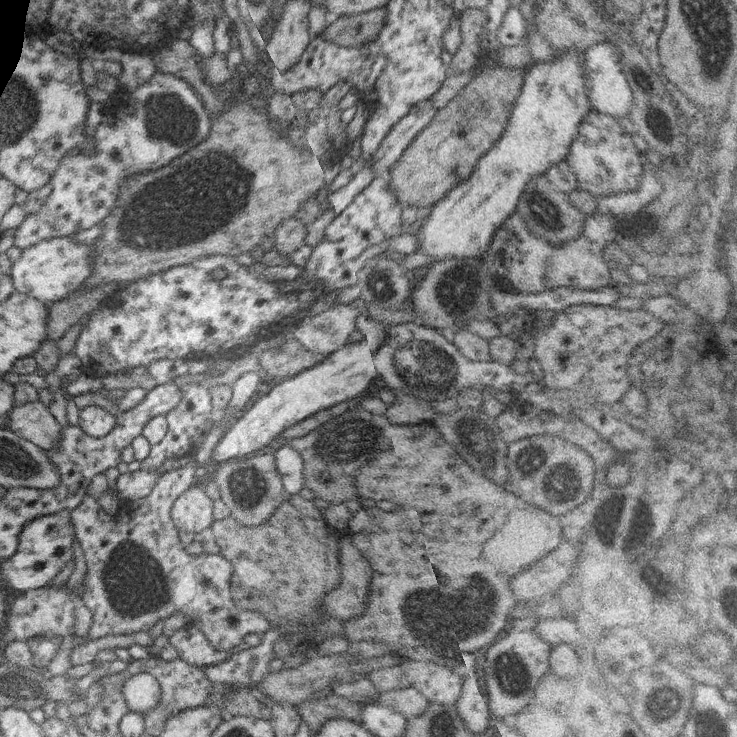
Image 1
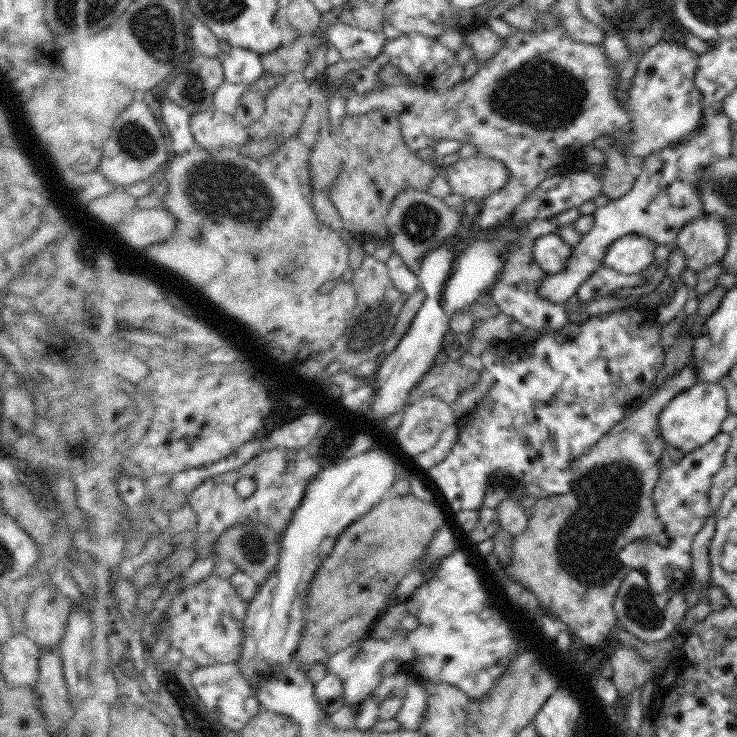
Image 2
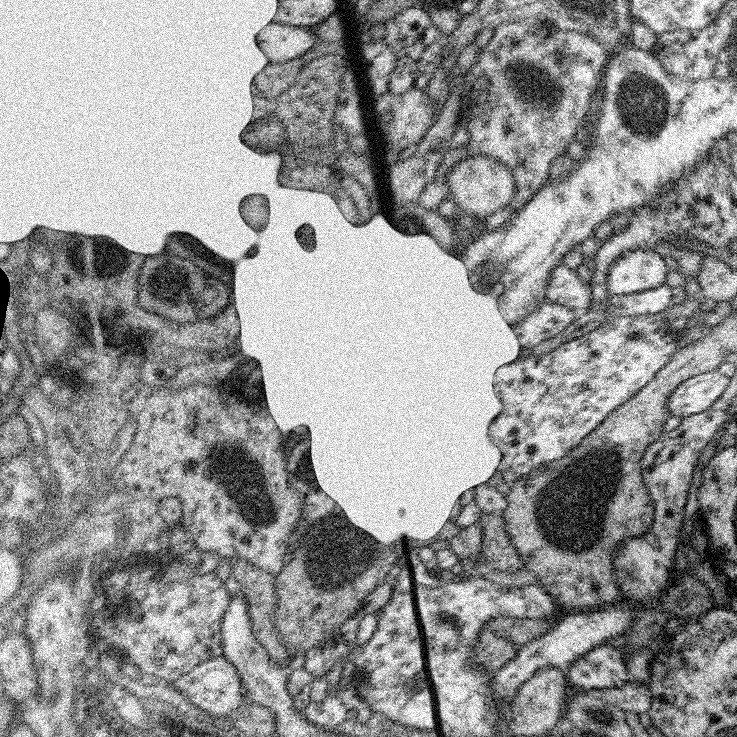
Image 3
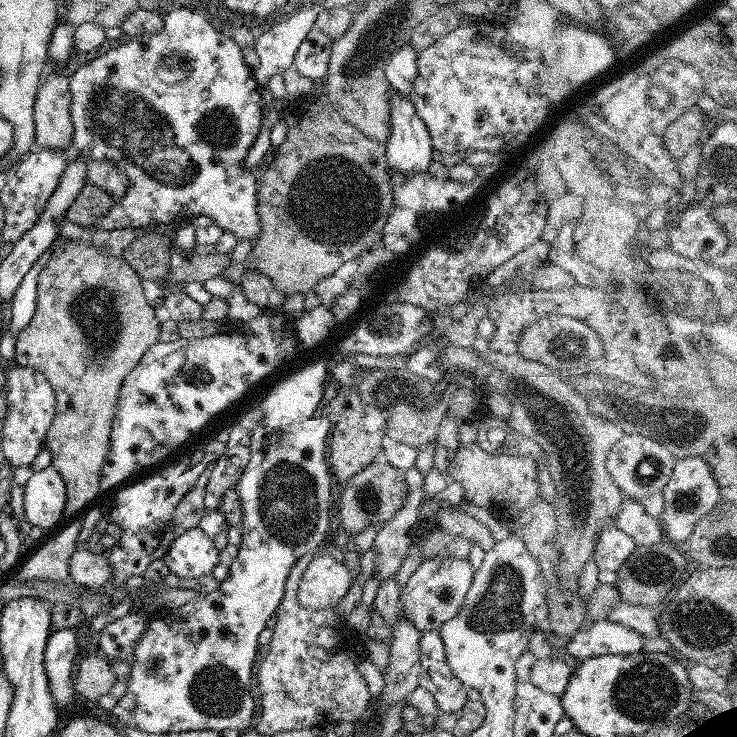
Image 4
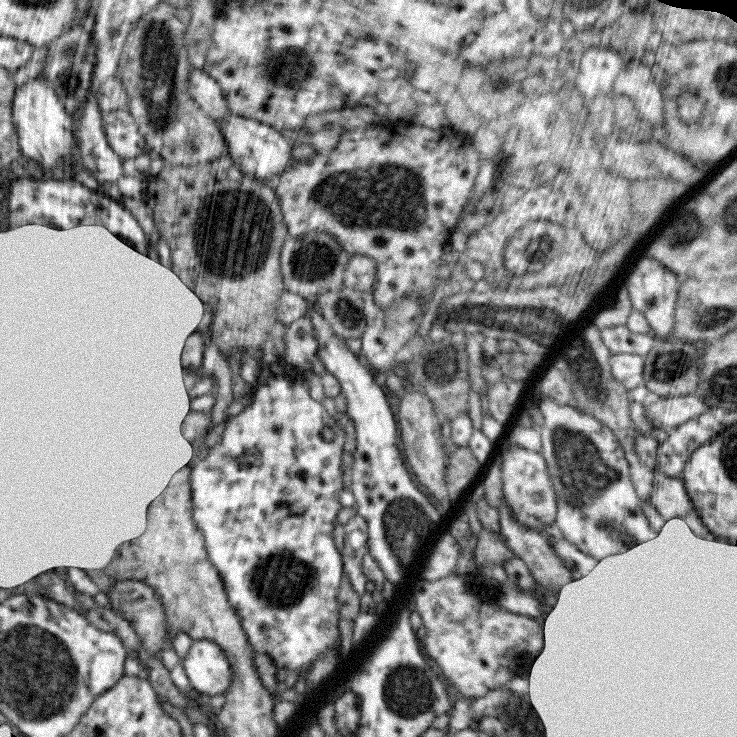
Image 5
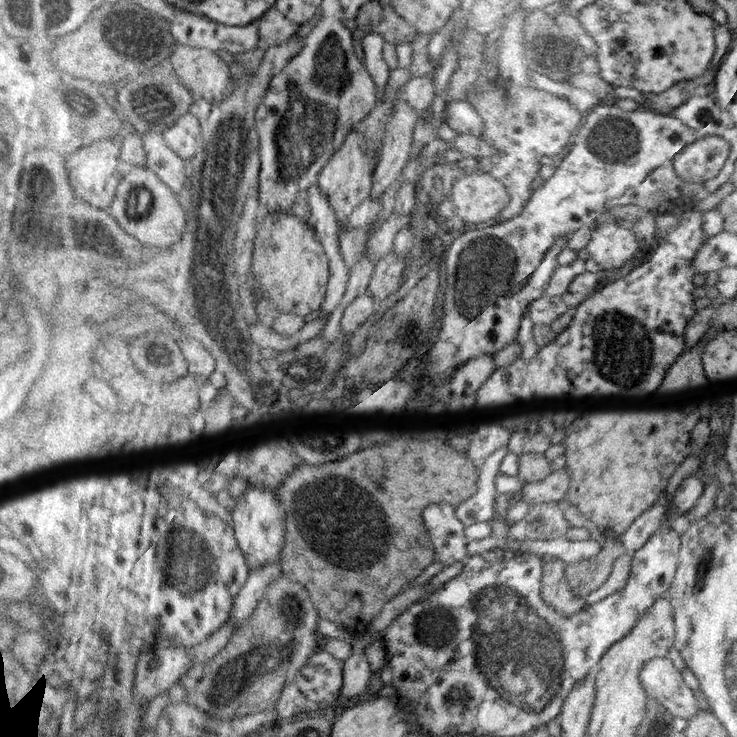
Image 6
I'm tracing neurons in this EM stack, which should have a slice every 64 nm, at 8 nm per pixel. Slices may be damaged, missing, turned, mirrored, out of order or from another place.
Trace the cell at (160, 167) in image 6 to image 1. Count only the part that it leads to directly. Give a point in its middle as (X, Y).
(470, 705)

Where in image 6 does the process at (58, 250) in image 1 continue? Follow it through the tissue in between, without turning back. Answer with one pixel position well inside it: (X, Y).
(728, 359)

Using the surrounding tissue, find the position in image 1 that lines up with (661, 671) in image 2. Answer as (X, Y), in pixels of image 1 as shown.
(172, 49)

